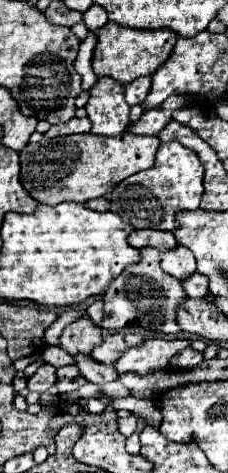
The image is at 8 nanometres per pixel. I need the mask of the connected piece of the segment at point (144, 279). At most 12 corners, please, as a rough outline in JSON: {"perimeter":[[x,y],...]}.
{"perimeter":[[140,249],[102,295],[104,329],[176,335],[180,281]]}

